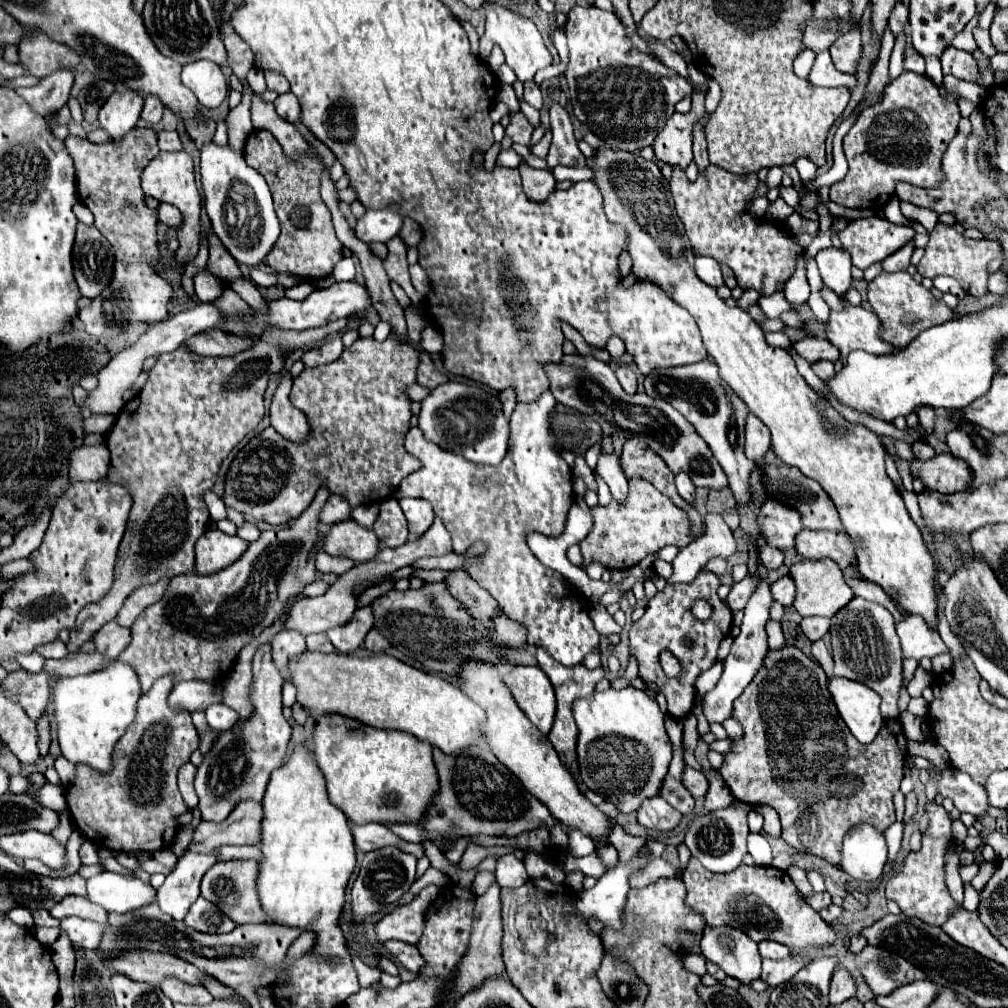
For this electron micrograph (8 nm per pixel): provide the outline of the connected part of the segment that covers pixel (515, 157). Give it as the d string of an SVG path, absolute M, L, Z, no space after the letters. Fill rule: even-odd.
M512 147L506 150L501 150L497 157L496 164L499 166L505 166L510 168L519 167L522 157L518 155Z

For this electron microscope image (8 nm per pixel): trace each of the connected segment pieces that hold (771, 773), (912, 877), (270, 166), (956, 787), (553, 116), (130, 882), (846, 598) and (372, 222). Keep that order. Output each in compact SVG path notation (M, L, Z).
M784 645L782 649L770 649L766 653L762 669L734 701L732 719L742 725L744 735L730 739L732 749L724 753L720 775L734 799L750 805L766 803L778 811L782 839L790 847L836 865L842 855L842 837L852 827L868 823L884 831L896 821L892 797L904 777L902 767L906 761L906 739L900 723L896 719L886 721L872 745L858 743L846 725L834 723L834 701L822 667L796 645Z
M934 801L926 803L926 815L930 819L930 825L922 833L922 849L918 853L910 853L904 861L902 871L898 871L894 877L888 879L886 897L894 899L904 915L918 917L930 925L942 925L952 915L952 911L962 909L962 905L958 905L946 889L944 861L946 861L946 855L950 853L952 839L954 839L952 827L950 827L952 819L950 819L948 811Z
M254 129L250 133L244 147L244 159L266 179L282 227L282 233L272 251L266 255L264 263L274 273L290 273L304 281L318 281L330 277L334 265L338 263L338 259L342 259L342 243L334 233L330 211L328 207L324 207L324 201L320 199L316 175L312 175L308 167L292 167L292 163L284 159L280 145L270 131Z
M919 757L914 760L915 767L919 770L928 769L930 775L938 779L938 793L942 797L952 799L952 803L962 811L962 813L972 813L972 815L982 815L988 811L988 793L984 785L978 785L972 781L970 775L962 771L942 771L936 773L928 760Z
M560 103L550 105L550 125L552 125L552 145L546 157L546 163L550 169L556 165L566 165L566 167L586 167L586 157L580 153L570 115Z
M102 871L90 879L86 879L88 901L104 907L108 913L126 913L138 907L150 905L154 901L154 887L144 885L134 875L116 875L110 871Z
M822 559L822 561L802 561L790 567L790 577L796 583L796 601L794 607L802 617L812 617L812 615L820 615L820 617L834 617L844 605L850 603L850 599L854 597L852 589L848 587L840 567L836 565L836 561L832 559Z
M390 203L388 207L382 209L368 209L356 225L356 235L364 239L366 243L372 241L382 241L388 243L392 237L396 237L402 229L404 217L400 213L398 203Z

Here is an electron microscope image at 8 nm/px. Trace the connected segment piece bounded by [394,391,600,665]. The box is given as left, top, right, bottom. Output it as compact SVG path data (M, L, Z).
M544 391L532 403L518 403L510 417L512 439L508 445L508 455L496 467L470 463L462 455L434 445L424 437L424 433L418 427L412 427L406 435L404 447L408 453L412 453L422 461L422 467L420 471L402 479L394 497L428 499L434 507L436 517L442 519L444 527L452 535L454 553L466 553L466 549L474 541L486 541L488 551L482 555L482 561L468 571L468 575L474 581L478 581L500 603L500 607L510 619L516 619L518 623L526 623L528 645L544 647L562 665L576 665L584 661L586 653L590 653L600 643L600 635L588 617L588 603L580 601L580 593L576 593L576 589L572 593L572 587L562 581L562 575L544 567L526 545L526 533L530 531L540 531L548 537L558 537L566 527L566 517L574 503L572 471L556 451L556 435L552 431L554 409L556 409L556 399L550 391Z

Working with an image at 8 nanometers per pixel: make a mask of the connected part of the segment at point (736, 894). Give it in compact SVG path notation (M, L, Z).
M690 857L688 867L682 871L682 881L688 891L686 903L704 913L710 927L730 925L742 929L756 943L766 939L778 941L794 953L810 947L830 947L836 941L834 929L820 917L818 911L800 899L790 875L776 867L742 865L732 873L718 875L704 869L696 857Z

